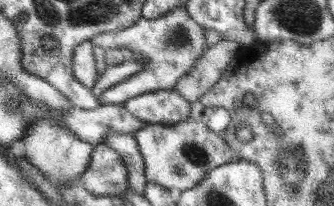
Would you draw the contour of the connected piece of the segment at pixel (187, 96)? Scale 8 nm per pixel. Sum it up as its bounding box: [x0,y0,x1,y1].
[174,40,241,103]

